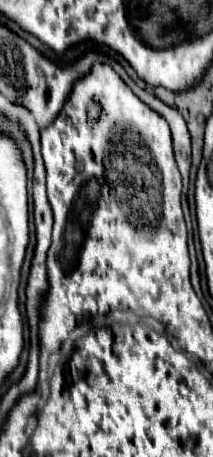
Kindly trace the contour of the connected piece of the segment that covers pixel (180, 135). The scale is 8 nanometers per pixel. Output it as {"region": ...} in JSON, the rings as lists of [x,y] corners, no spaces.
{"region":[[[120,75],[122,79],[126,79],[126,85],[134,91],[136,97],[140,97],[140,101],[144,101],[150,109],[154,109],[158,115],[162,115],[168,125],[170,125],[170,131],[172,131],[172,145],[174,145],[174,159],[178,163],[178,171],[182,173],[182,181],[184,181],[184,187],[188,189],[188,169],[190,169],[190,133],[186,129],[186,123],[184,123],[184,117],[164,105],[160,99],[156,99],[150,91],[144,91],[140,89],[128,75]]]}

